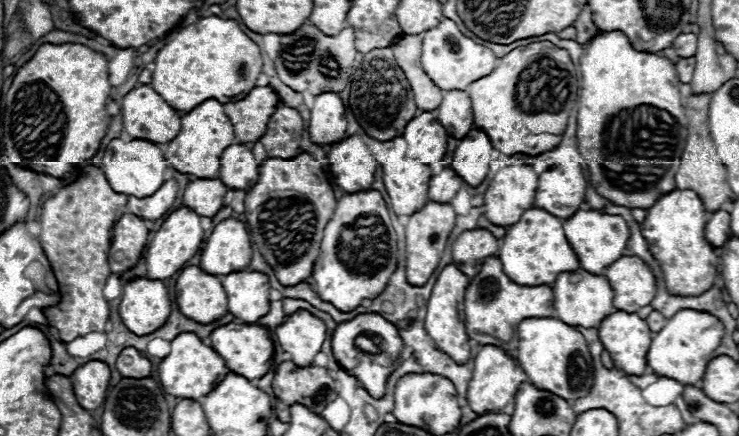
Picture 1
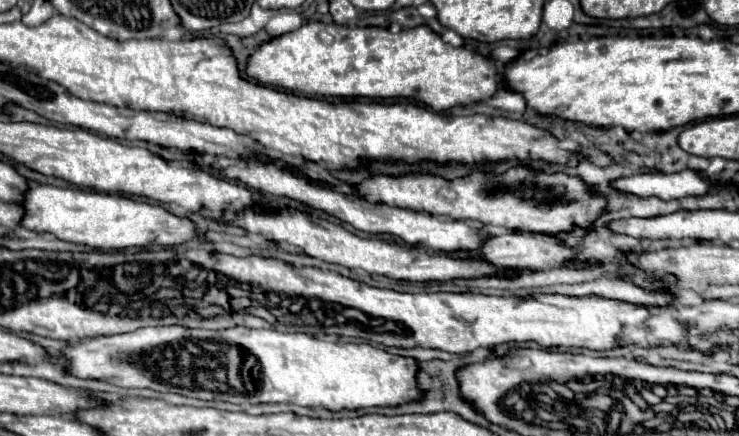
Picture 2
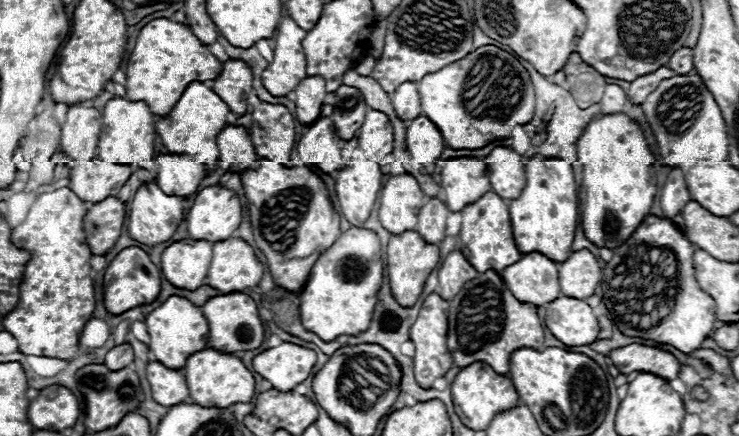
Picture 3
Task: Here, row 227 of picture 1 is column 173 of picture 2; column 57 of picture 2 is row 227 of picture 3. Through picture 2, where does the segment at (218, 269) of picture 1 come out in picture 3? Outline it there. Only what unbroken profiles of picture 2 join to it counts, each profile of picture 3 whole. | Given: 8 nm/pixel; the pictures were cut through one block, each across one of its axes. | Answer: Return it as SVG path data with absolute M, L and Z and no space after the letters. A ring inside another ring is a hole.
M208 186L200 190L186 214L190 238L202 238L208 242L230 238L240 222L240 198L224 186Z

